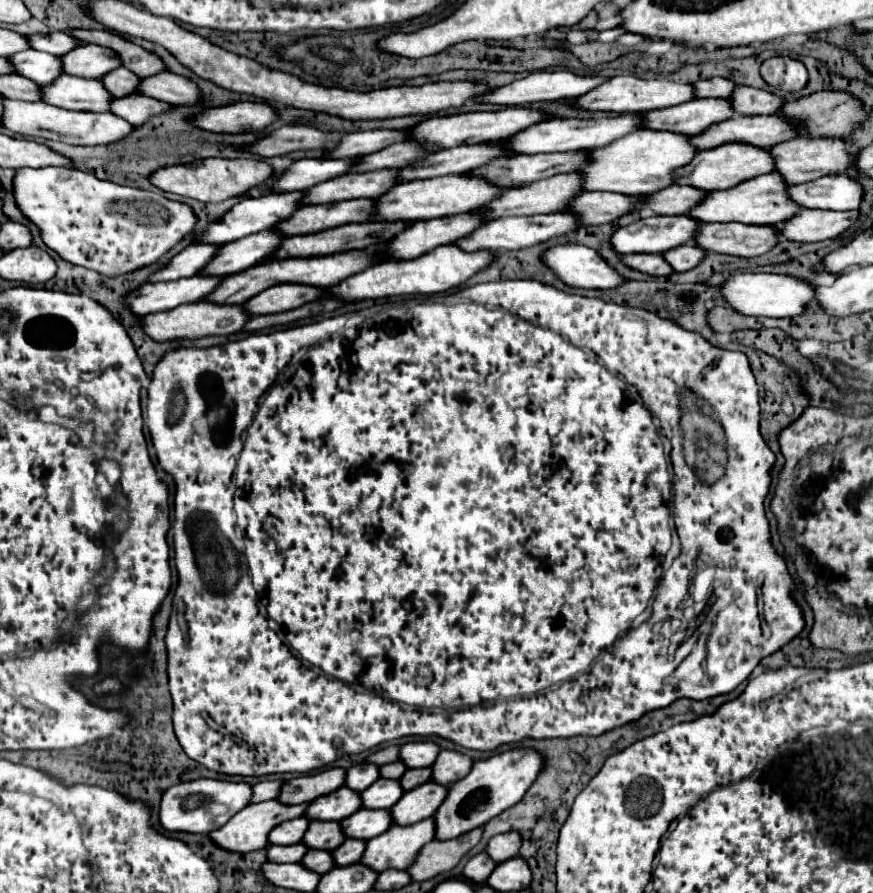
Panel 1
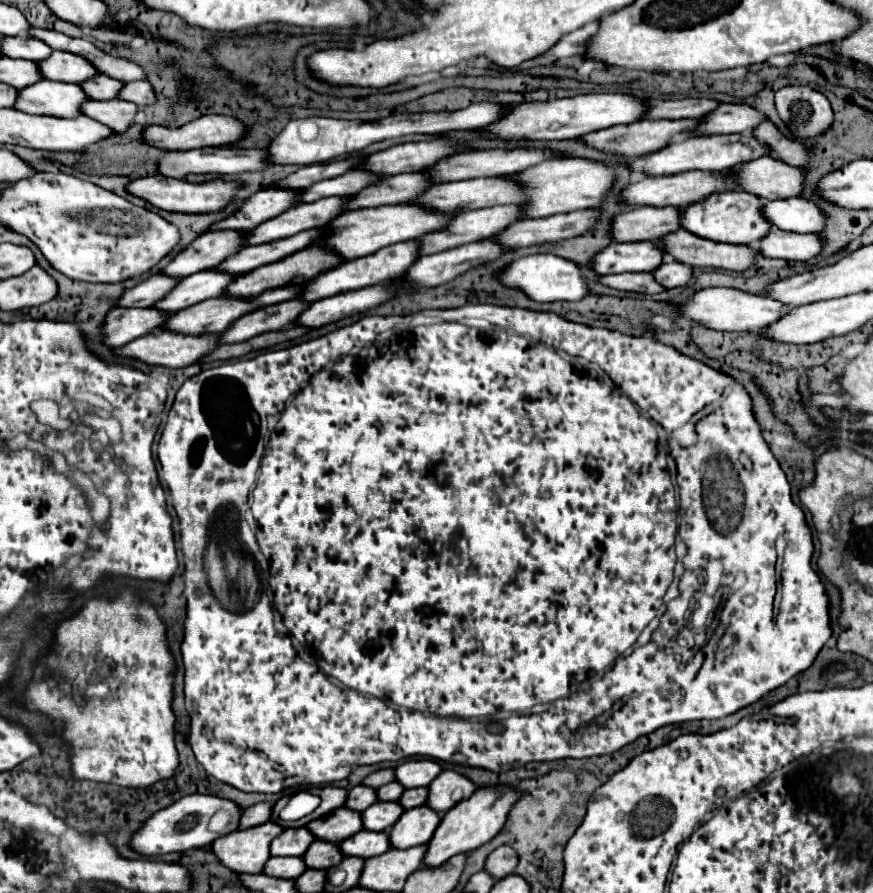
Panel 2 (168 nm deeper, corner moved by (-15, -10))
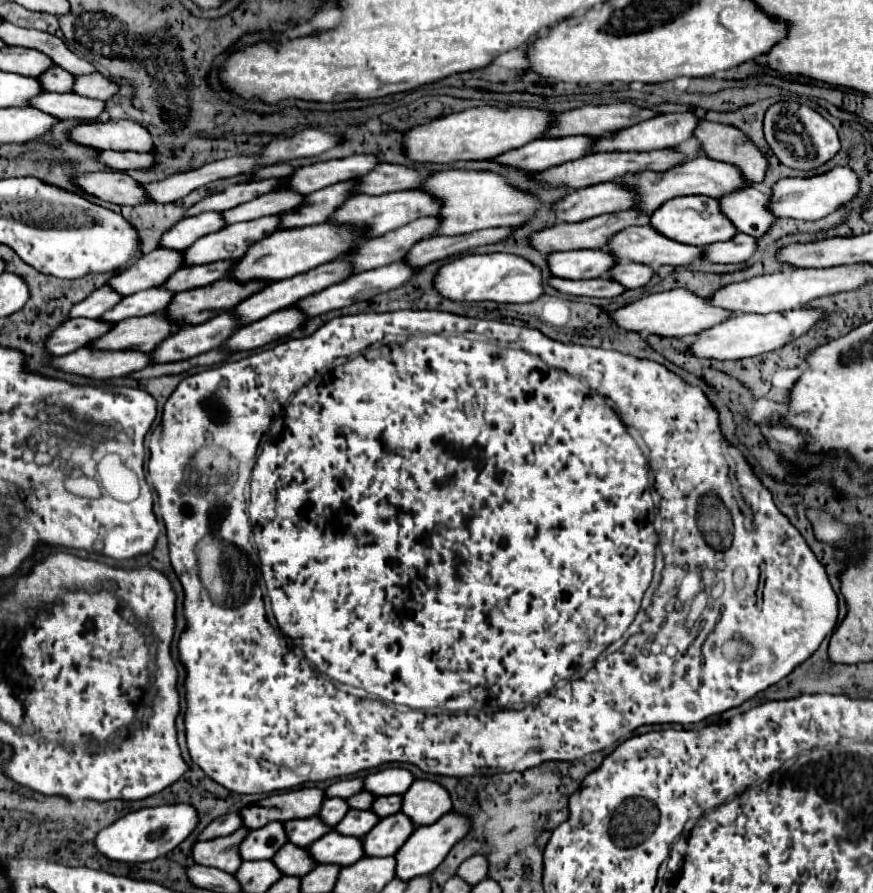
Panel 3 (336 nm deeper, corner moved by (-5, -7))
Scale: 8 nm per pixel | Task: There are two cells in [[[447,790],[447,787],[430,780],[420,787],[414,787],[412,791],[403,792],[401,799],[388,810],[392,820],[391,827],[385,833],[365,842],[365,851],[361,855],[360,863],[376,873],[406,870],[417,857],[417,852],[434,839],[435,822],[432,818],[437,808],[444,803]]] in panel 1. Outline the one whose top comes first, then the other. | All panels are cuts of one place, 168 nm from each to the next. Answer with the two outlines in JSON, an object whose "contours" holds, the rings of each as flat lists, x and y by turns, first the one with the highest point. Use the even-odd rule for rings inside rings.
{"contours":[[[430,780,412,791,403,792,401,799,388,810,392,824,413,826,423,819,433,818,437,808,444,803,447,790,447,787]],[[423,819,413,826,391,824,389,830,365,842,360,863,376,873,406,870,417,857,417,852,435,837,435,822]]]}

